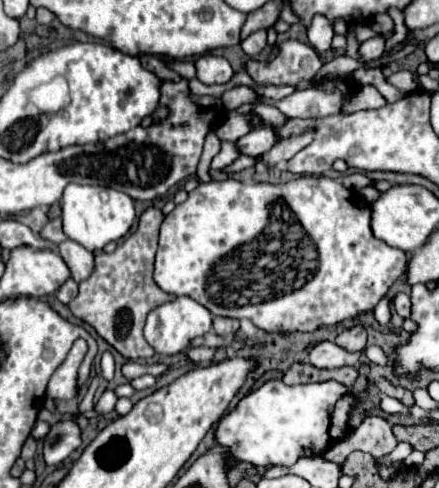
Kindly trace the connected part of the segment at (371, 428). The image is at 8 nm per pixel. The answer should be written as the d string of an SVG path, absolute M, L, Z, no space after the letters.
M371 415L371 417L365 417L363 423L349 433L349 437L341 439L341 443L335 443L329 451L325 451L323 459L343 467L343 461L353 451L363 451L363 453L369 453L373 459L379 459L391 453L395 445L397 445L397 439L391 431L391 425L383 417Z

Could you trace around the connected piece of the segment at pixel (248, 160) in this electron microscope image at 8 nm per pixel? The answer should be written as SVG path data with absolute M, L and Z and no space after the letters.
M241 155L241 157L237 157L231 165L227 165L227 167L223 167L221 171L223 173L235 173L235 171L241 171L241 169L247 169L247 167L251 167L255 163L255 157L247 157L247 155Z

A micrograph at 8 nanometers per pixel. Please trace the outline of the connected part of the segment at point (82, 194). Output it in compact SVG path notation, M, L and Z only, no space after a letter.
M69 183L69 187L65 187L61 197L61 209L63 209L61 219L65 235L81 243L89 251L103 249L109 241L119 241L121 237L125 237L125 233L131 229L135 221L133 199L127 193L99 185Z

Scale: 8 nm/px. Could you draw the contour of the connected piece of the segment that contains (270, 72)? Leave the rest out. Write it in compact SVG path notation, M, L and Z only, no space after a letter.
M283 41L279 55L271 61L249 59L245 71L259 85L291 85L297 91L317 87L313 77L319 73L323 63L311 45L299 41Z

